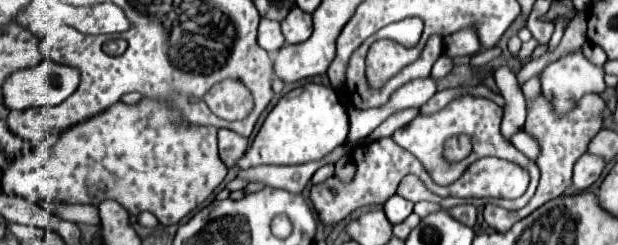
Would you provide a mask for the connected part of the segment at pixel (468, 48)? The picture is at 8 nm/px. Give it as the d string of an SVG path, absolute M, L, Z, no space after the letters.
M472 28L460 30L448 38L444 38L444 54L458 58L458 56L472 56L480 50L478 36Z

